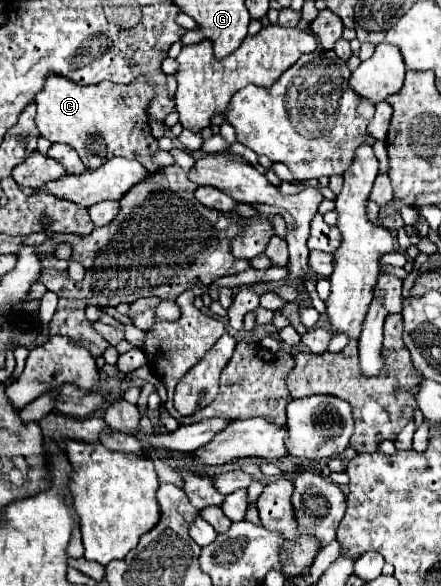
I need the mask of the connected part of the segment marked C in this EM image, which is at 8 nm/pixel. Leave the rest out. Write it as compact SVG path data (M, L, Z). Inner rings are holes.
M47 75L43 89L35 95L35 125L45 139L73 147L89 169L97 169L113 155L119 155L137 159L149 171L157 171L159 167L151 163L151 153L155 153L159 147L145 117L151 97L153 89L145 81L131 85L115 85L103 81L101 85L89 87L79 85L63 75Z

